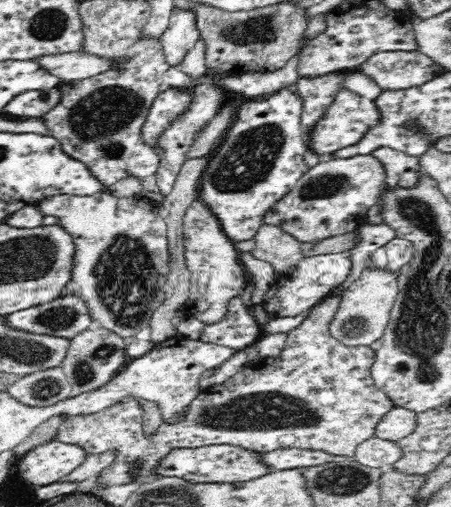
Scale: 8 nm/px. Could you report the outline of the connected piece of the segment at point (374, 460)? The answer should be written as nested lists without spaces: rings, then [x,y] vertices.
[[[375,435],[356,448],[354,458],[366,467],[380,468],[393,465],[402,457],[402,448],[396,442],[380,439]]]

